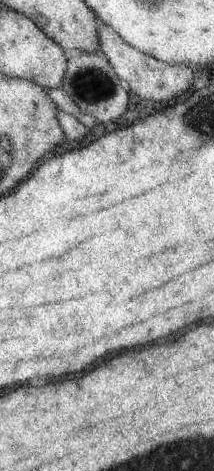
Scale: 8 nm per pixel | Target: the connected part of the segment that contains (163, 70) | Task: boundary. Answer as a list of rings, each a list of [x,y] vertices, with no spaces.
[[[100,20],[98,28],[98,40],[100,40],[100,54],[107,57],[114,72],[128,83],[129,90],[142,96],[144,100],[152,102],[168,102],[170,98],[186,92],[194,82],[194,72],[184,64],[168,64],[158,60],[149,54],[140,52],[131,44],[128,44],[112,27]]]

